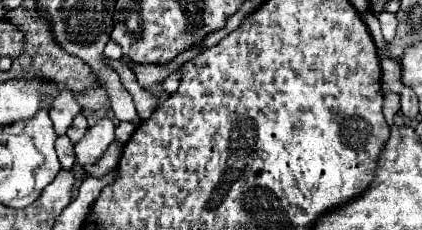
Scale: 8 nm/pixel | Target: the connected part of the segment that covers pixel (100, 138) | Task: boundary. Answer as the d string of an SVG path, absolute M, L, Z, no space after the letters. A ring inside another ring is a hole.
M103 117L93 127L87 129L85 137L75 145L75 155L80 165L95 164L103 157L111 141L115 139L115 125L111 119Z

